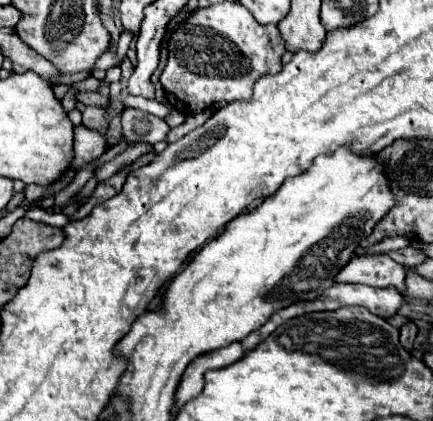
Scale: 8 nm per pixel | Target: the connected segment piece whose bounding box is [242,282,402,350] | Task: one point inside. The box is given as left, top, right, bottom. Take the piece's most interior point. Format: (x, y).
(383, 302)

